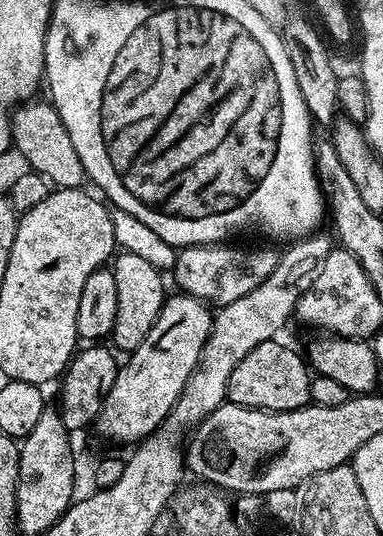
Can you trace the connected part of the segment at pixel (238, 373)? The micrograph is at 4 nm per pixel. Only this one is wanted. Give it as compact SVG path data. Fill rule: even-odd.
M281 339L264 341L255 347L231 371L228 400L235 405L246 405L252 409L298 409L310 404L309 382L311 369L306 358L301 357Z

